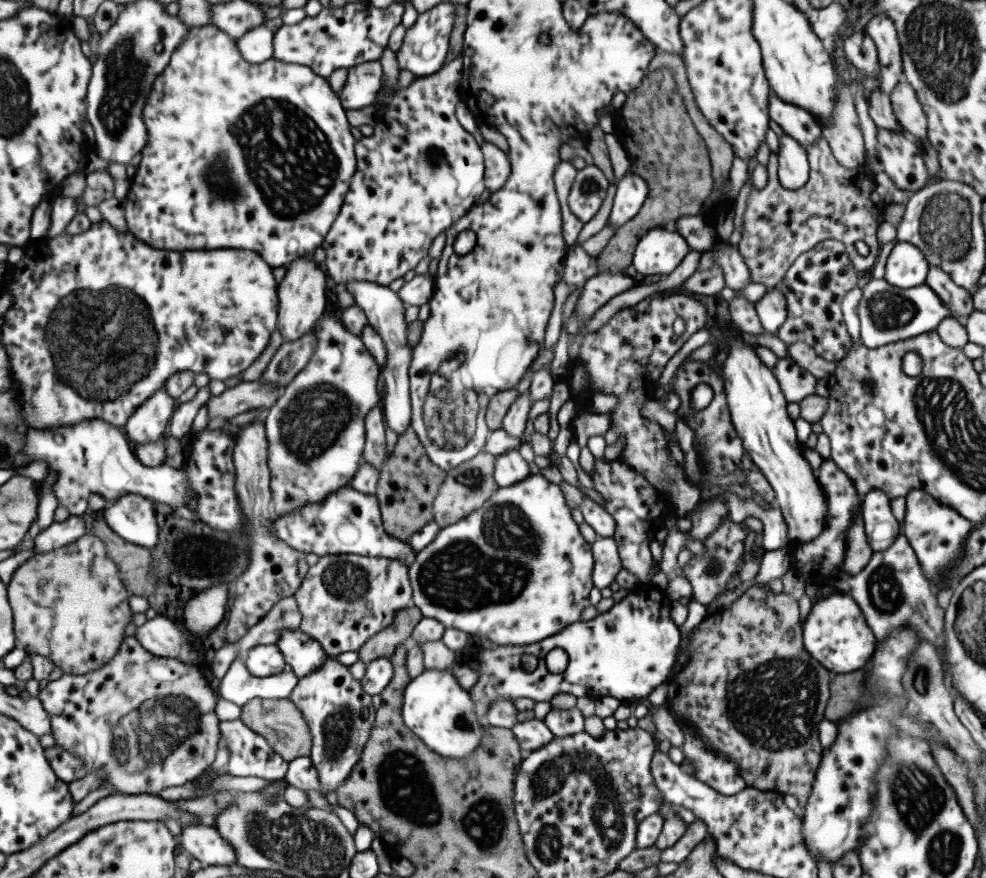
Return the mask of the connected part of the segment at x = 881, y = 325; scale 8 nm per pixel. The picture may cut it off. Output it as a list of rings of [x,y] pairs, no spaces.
[[[884,277],[873,278],[864,286],[857,311],[861,324],[861,343],[868,348],[878,348],[935,330],[942,320],[951,316],[951,310],[926,283],[902,290],[888,283]]]

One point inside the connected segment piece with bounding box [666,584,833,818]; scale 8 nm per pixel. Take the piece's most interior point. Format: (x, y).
(750, 689)

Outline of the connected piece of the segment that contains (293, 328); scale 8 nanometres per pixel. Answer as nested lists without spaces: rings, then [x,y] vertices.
[[[310,257],[294,259],[284,267],[286,269],[284,279],[277,284],[279,299],[277,329],[282,333],[284,342],[291,343],[312,331],[318,319],[325,313],[326,275],[319,269],[318,262]]]

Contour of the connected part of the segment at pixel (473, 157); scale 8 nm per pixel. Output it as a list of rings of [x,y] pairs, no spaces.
[[[458,54],[433,75],[425,77],[415,76],[415,79],[408,87],[397,90],[389,102],[386,103],[386,107],[380,112],[381,122],[375,122],[373,134],[369,137],[363,136],[355,142],[356,173],[350,180],[350,189],[346,194],[342,209],[340,209],[331,230],[326,234],[326,238],[324,238],[324,242],[321,244],[326,253],[325,263],[328,274],[336,284],[339,284],[339,287],[345,284],[345,282],[352,282],[354,280],[375,282],[386,287],[393,280],[403,278],[408,270],[414,269],[418,262],[429,254],[430,245],[434,242],[436,236],[439,236],[442,232],[446,232],[448,228],[453,227],[454,222],[466,216],[465,214],[476,205],[476,202],[478,202],[481,194],[484,192],[485,166],[481,144],[476,142],[472,133],[468,133],[465,128],[462,128],[455,115],[456,105],[460,101],[458,91],[462,67],[462,59],[460,54]]]

